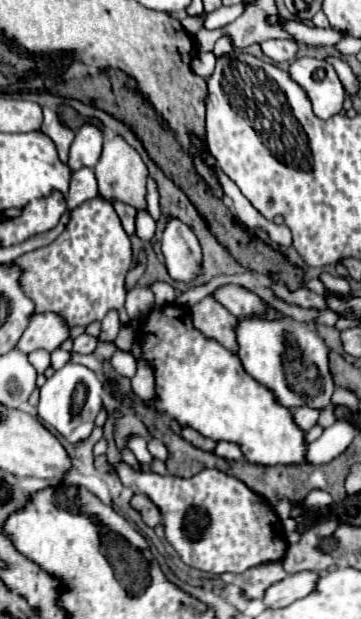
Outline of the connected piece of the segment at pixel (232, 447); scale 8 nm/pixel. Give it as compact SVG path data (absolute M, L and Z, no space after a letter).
M218 442L216 450L214 450L218 456L226 458L226 460L240 460L242 458L242 450L238 444L234 442Z

